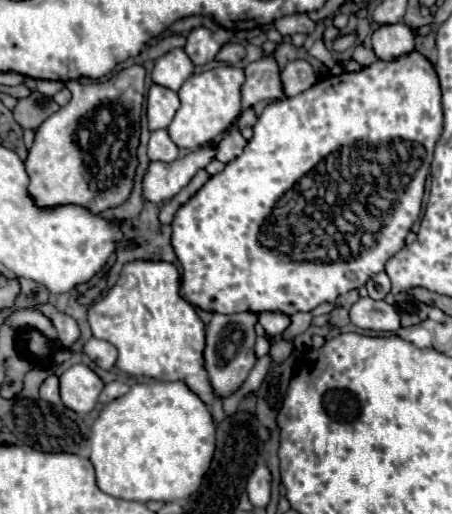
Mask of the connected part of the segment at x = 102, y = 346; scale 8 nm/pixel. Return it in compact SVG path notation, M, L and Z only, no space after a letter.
M91 339L85 345L85 353L101 367L101 369L111 369L117 361L117 349L109 343L109 341L101 341L101 339Z

